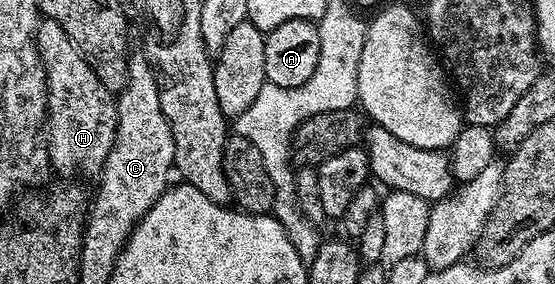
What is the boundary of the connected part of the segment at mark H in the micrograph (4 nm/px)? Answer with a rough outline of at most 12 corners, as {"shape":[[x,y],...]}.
{"shape":[[42,19],[49,163],[100,177],[117,96],[59,22]]}

